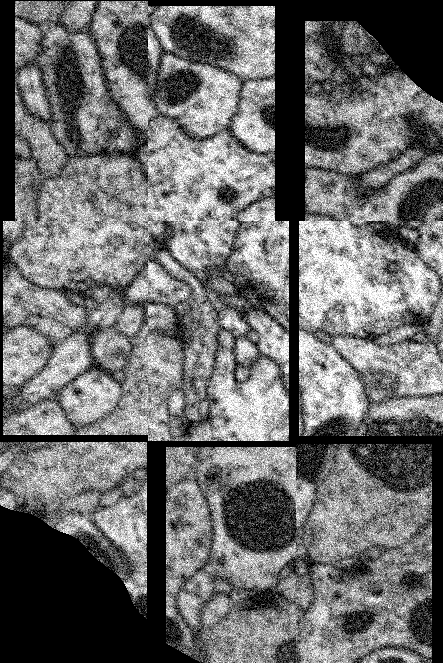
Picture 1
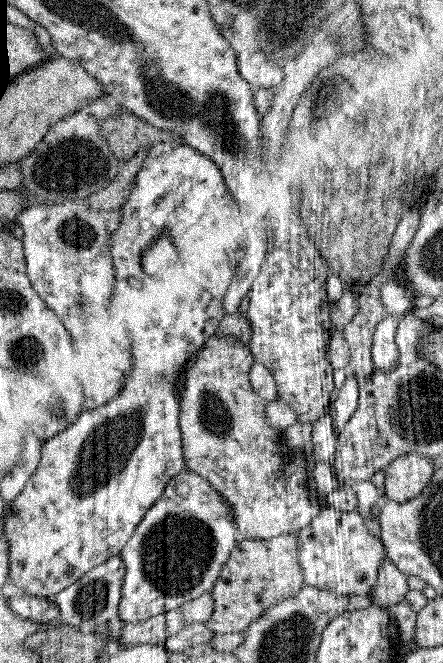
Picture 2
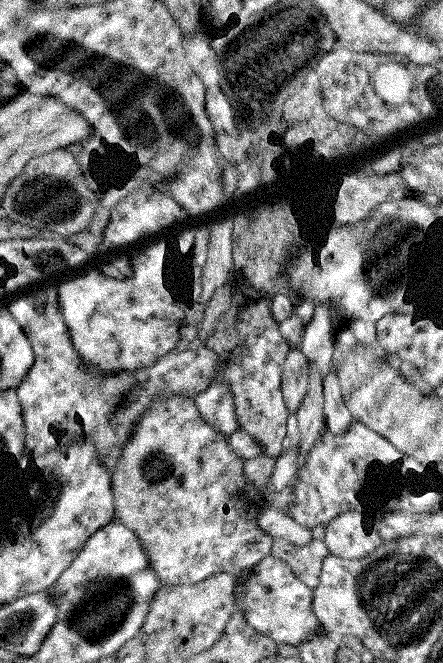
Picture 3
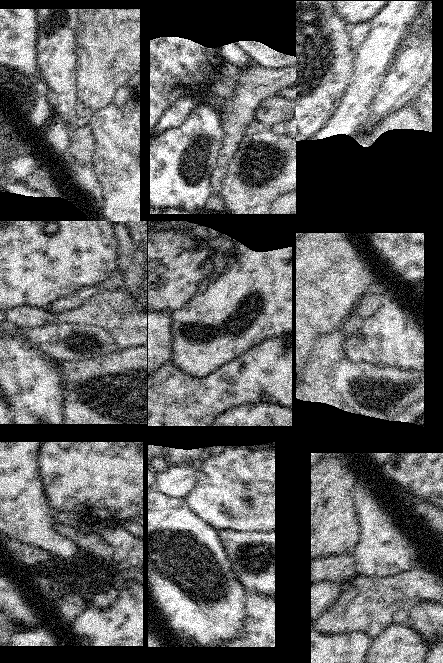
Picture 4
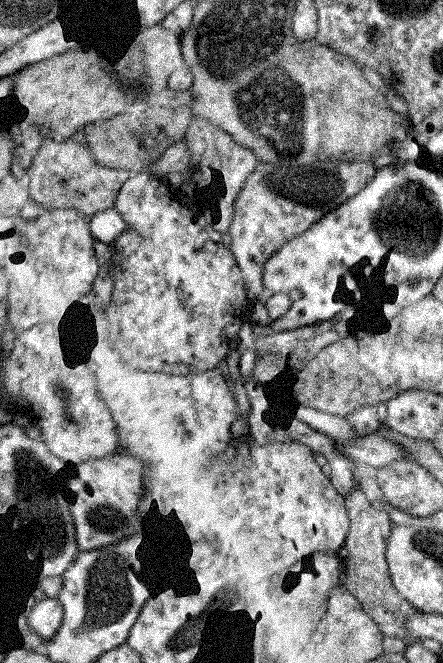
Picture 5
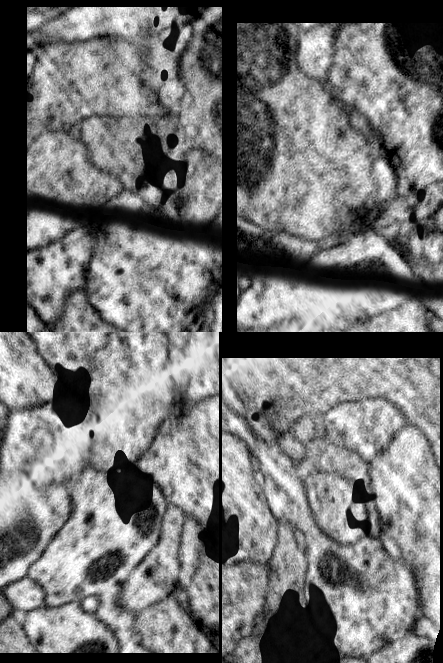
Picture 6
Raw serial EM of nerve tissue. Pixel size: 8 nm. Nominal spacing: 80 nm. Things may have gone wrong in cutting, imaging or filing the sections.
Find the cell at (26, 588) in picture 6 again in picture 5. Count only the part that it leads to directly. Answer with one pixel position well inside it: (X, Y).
(124, 662)

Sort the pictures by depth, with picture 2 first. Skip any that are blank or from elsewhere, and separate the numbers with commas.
2, 3, 4, 1, 5, 6

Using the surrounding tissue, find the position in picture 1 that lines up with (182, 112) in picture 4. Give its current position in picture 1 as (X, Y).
(417, 163)

